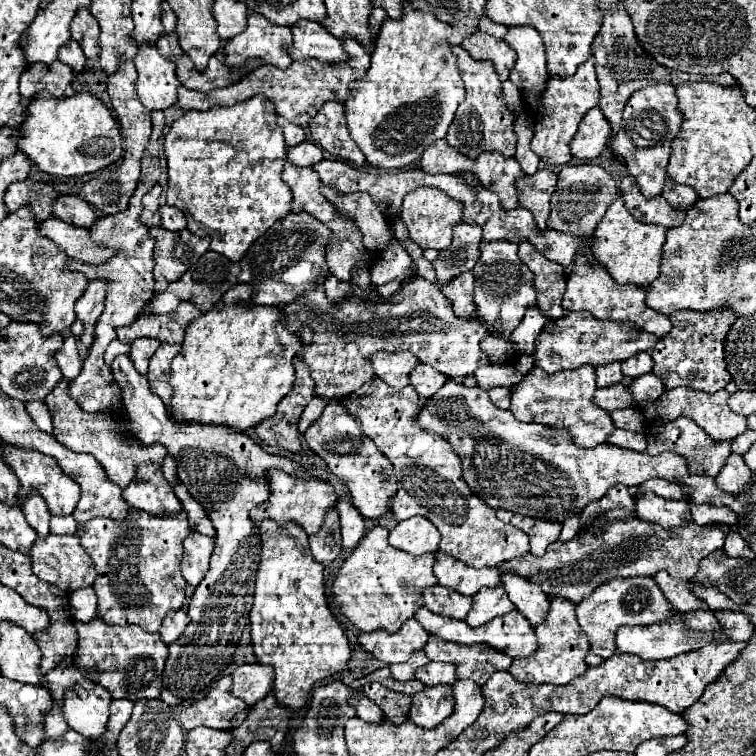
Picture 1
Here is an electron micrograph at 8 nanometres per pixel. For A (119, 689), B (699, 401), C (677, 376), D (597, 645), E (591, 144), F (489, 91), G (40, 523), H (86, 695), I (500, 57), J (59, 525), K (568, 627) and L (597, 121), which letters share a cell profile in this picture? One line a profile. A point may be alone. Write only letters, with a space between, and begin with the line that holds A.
A
B
C
D
E L
F
G
H
I
J
K

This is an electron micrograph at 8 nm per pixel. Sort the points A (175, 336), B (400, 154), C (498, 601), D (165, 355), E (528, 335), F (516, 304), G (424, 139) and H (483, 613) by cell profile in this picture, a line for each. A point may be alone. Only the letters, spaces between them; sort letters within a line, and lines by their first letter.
A
B G
C H
D
E
F

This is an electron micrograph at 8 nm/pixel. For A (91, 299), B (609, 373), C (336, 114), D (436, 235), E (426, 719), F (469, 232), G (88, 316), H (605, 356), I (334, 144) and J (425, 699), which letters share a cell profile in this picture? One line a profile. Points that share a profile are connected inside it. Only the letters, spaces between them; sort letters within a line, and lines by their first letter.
A G
B
C I
D
E J
F
H

